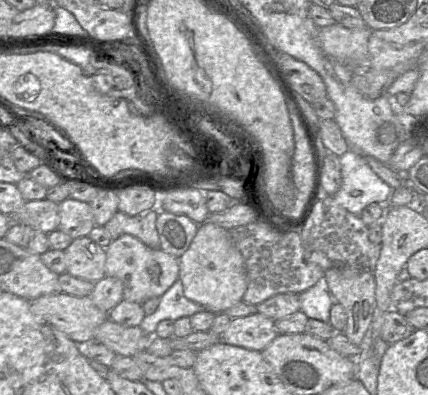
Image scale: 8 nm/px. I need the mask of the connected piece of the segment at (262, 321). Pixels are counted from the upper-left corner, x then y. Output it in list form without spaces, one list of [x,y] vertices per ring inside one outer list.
[[[255,313],[232,319],[227,330],[220,335],[220,341],[229,345],[262,352],[278,335],[279,331],[275,326],[275,321],[261,313]]]

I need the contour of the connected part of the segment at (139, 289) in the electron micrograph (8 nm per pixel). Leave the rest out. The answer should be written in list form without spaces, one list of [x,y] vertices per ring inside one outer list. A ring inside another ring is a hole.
[[[123,234],[106,247],[106,275],[122,281],[125,300],[143,304],[150,298],[161,297],[179,279],[179,259],[148,247],[130,234]]]

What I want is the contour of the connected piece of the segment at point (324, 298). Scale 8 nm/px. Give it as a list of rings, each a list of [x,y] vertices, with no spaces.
[[[324,277],[298,296],[300,311],[302,311],[308,319],[316,319],[330,323],[330,309],[334,304],[334,298],[328,289]]]

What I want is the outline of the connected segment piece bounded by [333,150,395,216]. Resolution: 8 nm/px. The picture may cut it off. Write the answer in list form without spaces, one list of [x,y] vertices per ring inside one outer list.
[[[348,150],[339,157],[342,184],[334,194],[335,202],[353,215],[360,216],[372,203],[387,204],[393,190],[379,178],[363,156]]]

